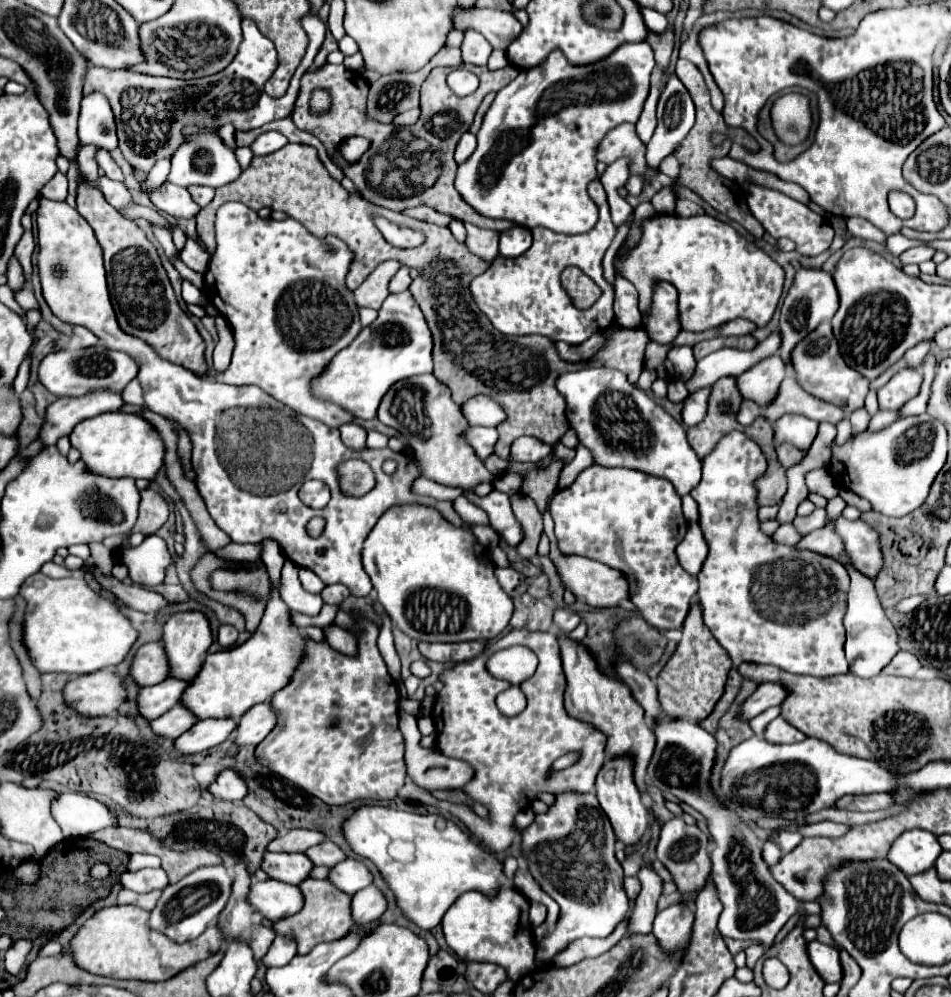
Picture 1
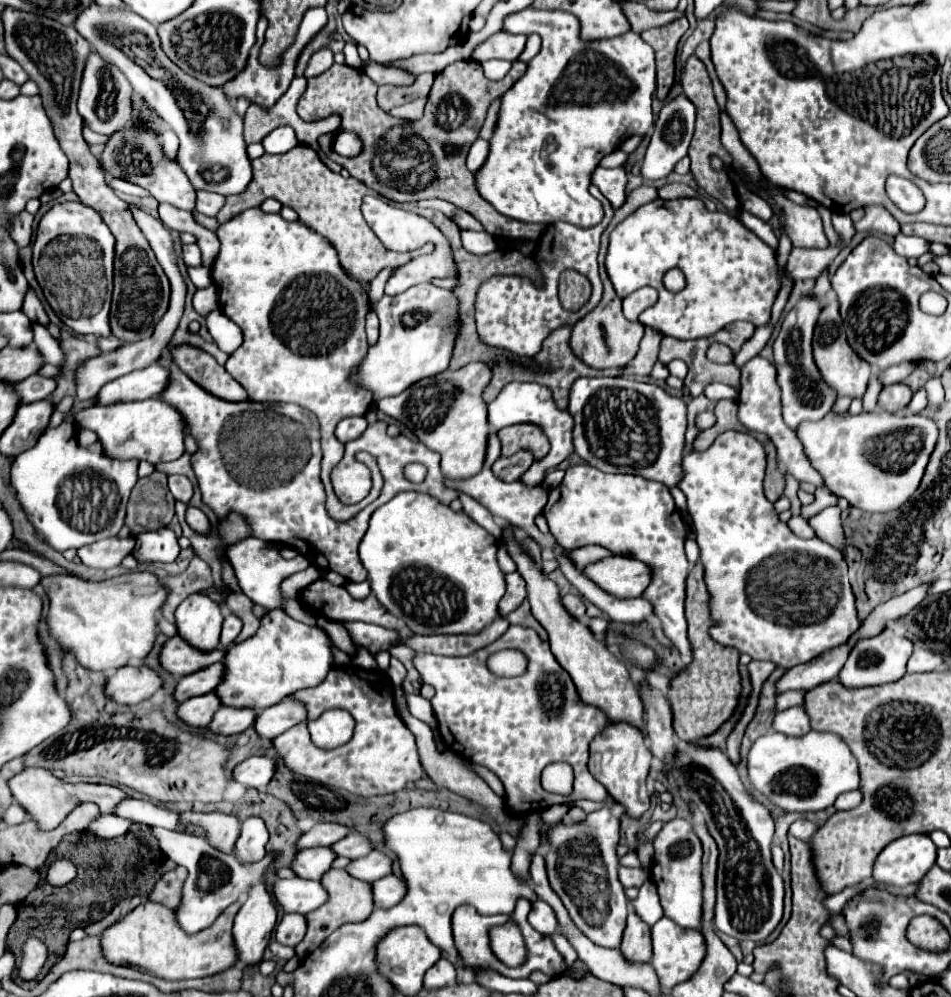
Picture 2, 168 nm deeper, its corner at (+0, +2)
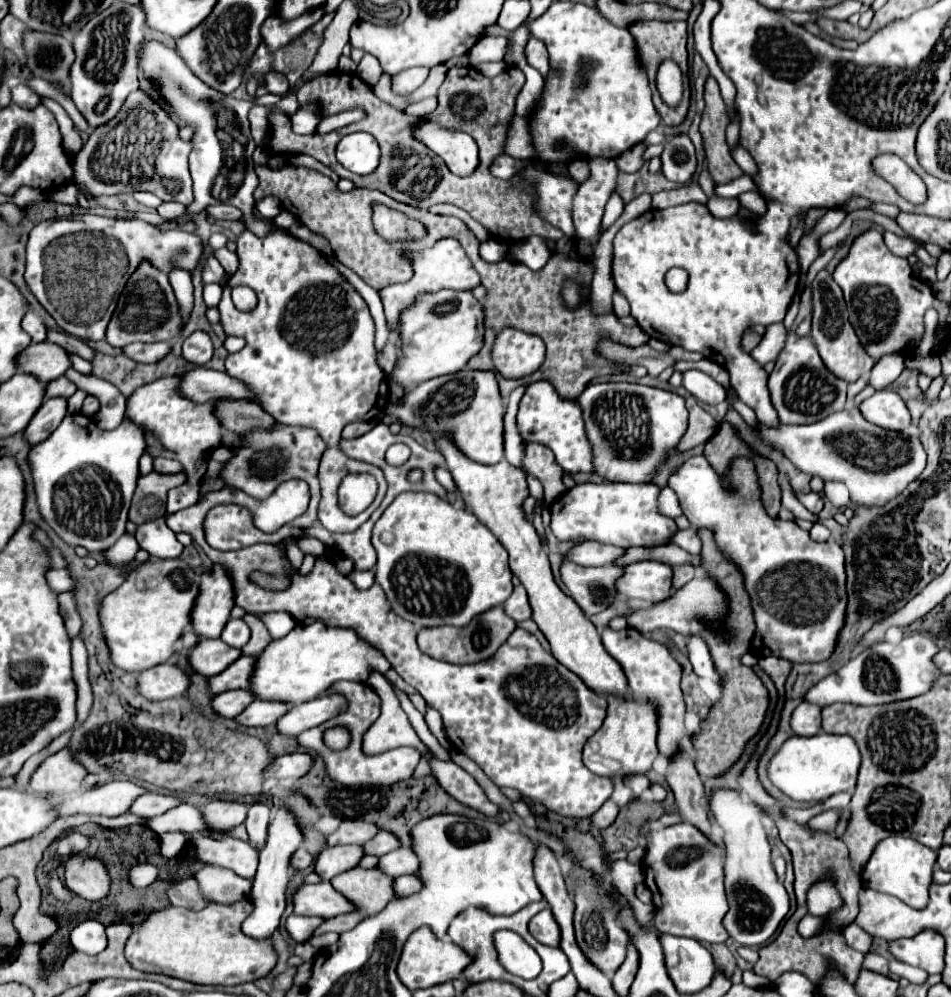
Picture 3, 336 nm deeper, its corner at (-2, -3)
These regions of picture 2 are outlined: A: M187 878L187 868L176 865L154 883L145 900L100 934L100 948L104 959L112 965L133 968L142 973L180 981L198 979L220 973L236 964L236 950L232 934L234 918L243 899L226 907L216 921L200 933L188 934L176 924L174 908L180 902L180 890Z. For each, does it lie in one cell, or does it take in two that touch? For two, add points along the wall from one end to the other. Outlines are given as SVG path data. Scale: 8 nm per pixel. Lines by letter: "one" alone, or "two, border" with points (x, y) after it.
A: two, border (144, 901), (159, 902), (173, 909)

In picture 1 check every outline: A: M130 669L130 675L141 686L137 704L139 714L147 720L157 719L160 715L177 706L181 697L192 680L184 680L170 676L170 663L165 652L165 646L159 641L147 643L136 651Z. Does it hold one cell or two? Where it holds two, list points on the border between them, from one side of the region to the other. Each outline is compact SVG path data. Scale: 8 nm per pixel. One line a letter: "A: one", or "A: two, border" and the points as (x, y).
A: two, border (170, 676), (161, 682), (145, 685), (141, 688)

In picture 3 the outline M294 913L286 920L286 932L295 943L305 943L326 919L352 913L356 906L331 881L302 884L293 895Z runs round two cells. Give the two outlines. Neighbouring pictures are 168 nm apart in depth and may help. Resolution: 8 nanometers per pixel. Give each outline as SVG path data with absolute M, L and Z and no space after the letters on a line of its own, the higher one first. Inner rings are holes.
M331 881L318 884L302 884L293 895L294 913L300 916L317 916L331 919L334 916L352 913L356 906L341 894Z
M293 913L286 920L286 932L295 943L305 943L314 936L315 929L324 925L324 922L326 918Z

